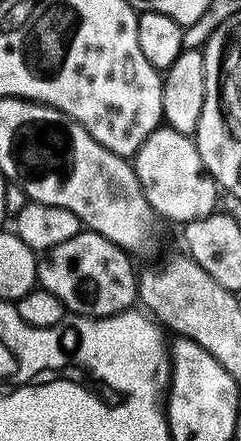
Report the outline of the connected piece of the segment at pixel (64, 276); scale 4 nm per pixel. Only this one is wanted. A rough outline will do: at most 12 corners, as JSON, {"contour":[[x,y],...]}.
{"contour":[[92,231],[40,254],[40,288],[70,314],[134,308],[130,254]]}

